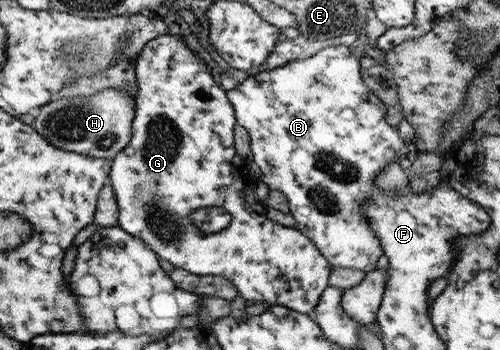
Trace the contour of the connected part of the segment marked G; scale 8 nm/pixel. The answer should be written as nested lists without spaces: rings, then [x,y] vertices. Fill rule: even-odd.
[[[169,32],[148,41],[136,59],[136,77],[138,90],[136,93],[137,106],[136,115],[133,121],[133,136],[126,148],[123,148],[117,156],[112,158],[110,168],[110,184],[113,188],[116,202],[118,205],[118,226],[126,230],[133,237],[138,237],[146,242],[160,259],[169,261],[176,268],[190,270],[195,275],[220,275],[229,278],[238,288],[238,293],[246,299],[246,305],[260,304],[265,302],[272,305],[282,305],[283,307],[307,314],[315,309],[318,301],[321,300],[322,293],[329,287],[330,262],[318,250],[318,246],[310,240],[306,234],[301,233],[296,227],[291,228],[275,223],[268,217],[267,206],[261,203],[257,197],[257,187],[259,179],[253,177],[253,171],[249,167],[249,162],[245,157],[237,155],[237,147],[234,145],[234,129],[238,127],[237,115],[233,115],[232,103],[225,97],[225,91],[215,85],[213,77],[207,71],[207,65],[203,59],[199,59],[193,51],[187,49],[187,45],[179,39],[179,36],[173,36]],[[204,207],[221,207],[226,209],[232,215],[230,227],[215,234],[203,234],[199,228],[196,228],[192,222],[191,215],[195,209]]]

